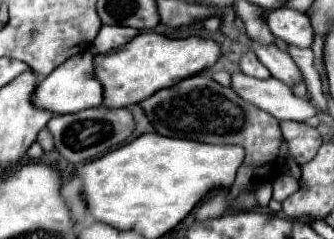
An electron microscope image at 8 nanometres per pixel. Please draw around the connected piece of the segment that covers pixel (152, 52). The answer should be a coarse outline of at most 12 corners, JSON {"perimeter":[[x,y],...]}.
{"perimeter":[[141,31],[93,59],[103,107],[209,69],[215,41]]}

